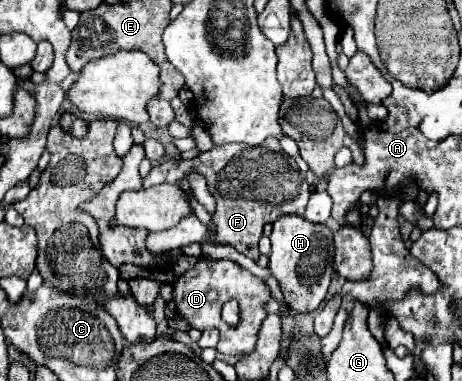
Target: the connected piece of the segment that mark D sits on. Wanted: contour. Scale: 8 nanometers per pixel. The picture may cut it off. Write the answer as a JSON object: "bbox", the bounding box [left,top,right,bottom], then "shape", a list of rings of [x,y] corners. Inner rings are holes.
{"bbox":[172,256,270,354],"shape":[[[202,256],[192,270],[184,272],[178,280],[174,280],[172,300],[176,304],[176,312],[192,328],[196,328],[196,330],[218,328],[220,330],[218,352],[222,352],[222,354],[240,354],[240,352],[248,354],[254,350],[260,322],[266,318],[264,304],[270,300],[270,292],[266,292],[266,288],[262,288],[262,284],[258,284],[258,278],[254,274],[236,266],[232,260],[210,260],[210,258]],[[230,298],[236,298],[240,302],[240,324],[236,328],[230,328],[220,318],[220,308]]]}

